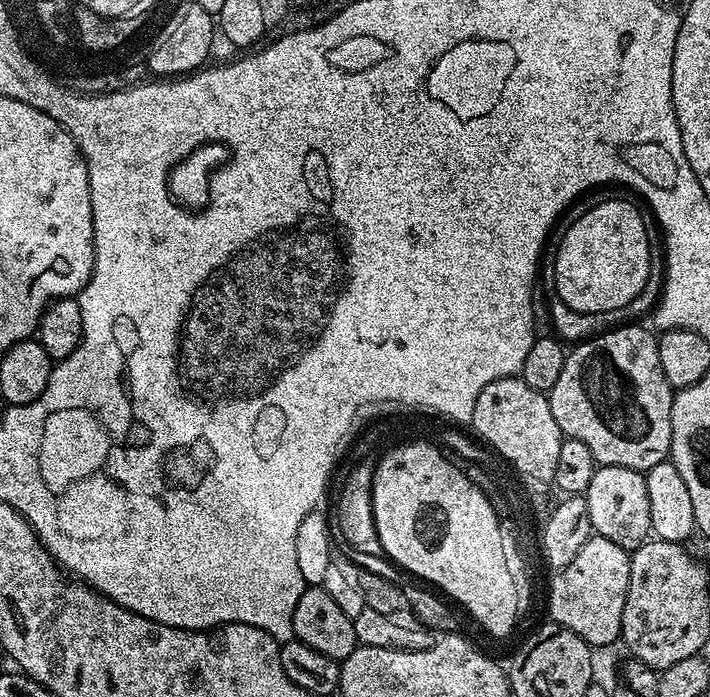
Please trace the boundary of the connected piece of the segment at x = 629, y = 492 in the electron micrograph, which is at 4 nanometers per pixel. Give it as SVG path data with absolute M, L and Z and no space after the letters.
M626 466L597 467L588 491L583 495L586 510L590 510L590 522L595 535L610 538L614 546L629 550L640 548L649 539L652 531L650 522L650 494L646 494L644 473L630 470Z

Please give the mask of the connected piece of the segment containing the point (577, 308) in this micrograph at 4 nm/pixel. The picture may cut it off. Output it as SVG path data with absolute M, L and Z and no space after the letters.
M628 200L604 201L582 214L559 237L555 295L560 295L568 312L616 310L646 286L653 259L643 214Z

